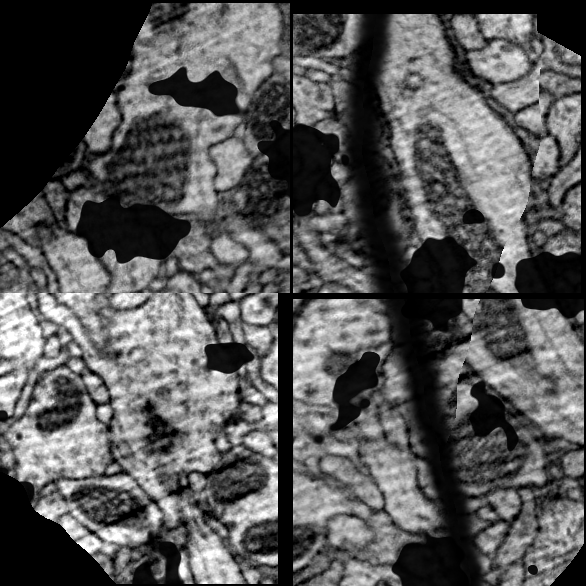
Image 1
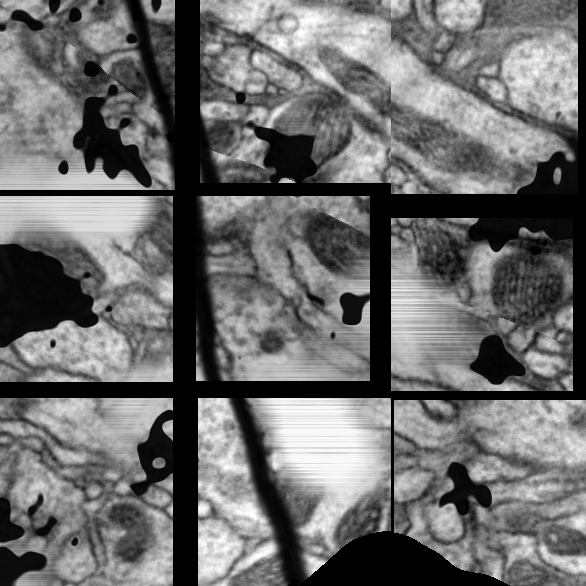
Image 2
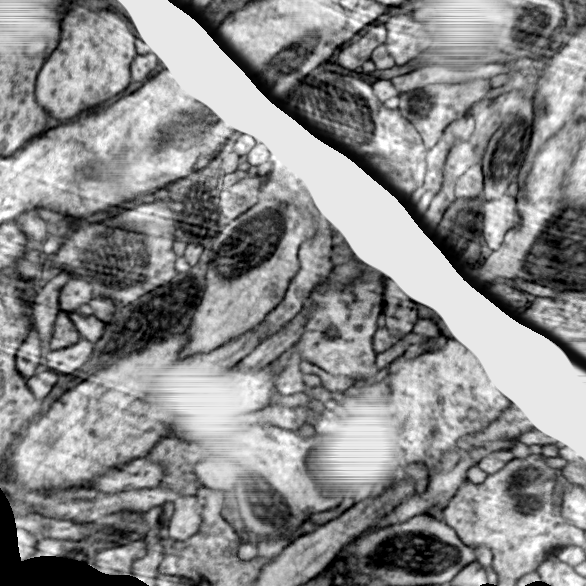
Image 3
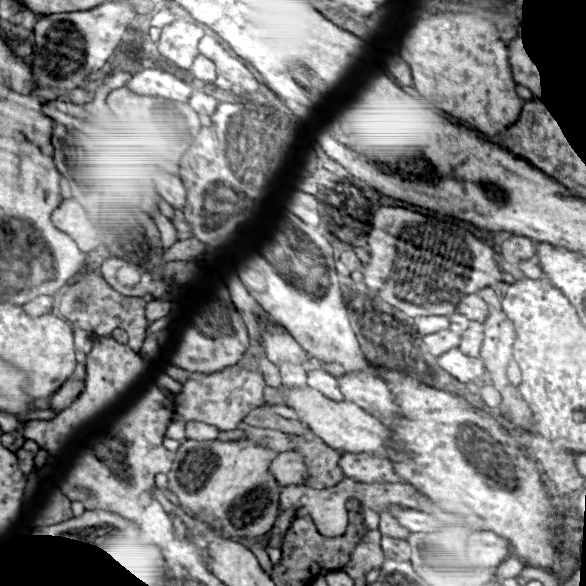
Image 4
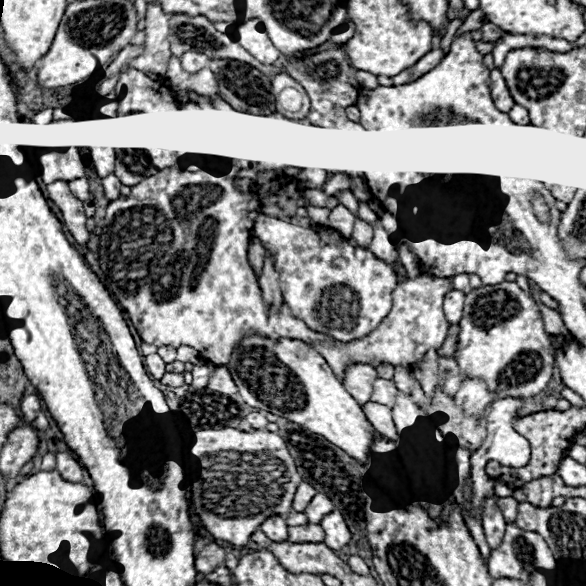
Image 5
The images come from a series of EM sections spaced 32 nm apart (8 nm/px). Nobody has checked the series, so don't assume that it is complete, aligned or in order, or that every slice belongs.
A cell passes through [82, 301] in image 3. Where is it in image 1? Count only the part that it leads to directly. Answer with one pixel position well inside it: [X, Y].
[505, 502]

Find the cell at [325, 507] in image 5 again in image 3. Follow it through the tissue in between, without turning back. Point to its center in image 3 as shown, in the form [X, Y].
[91, 328]

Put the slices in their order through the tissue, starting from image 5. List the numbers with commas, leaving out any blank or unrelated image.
5, 4, 1, 2, 3

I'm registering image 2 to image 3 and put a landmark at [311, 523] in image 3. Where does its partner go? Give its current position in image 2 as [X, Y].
[317, 547]

